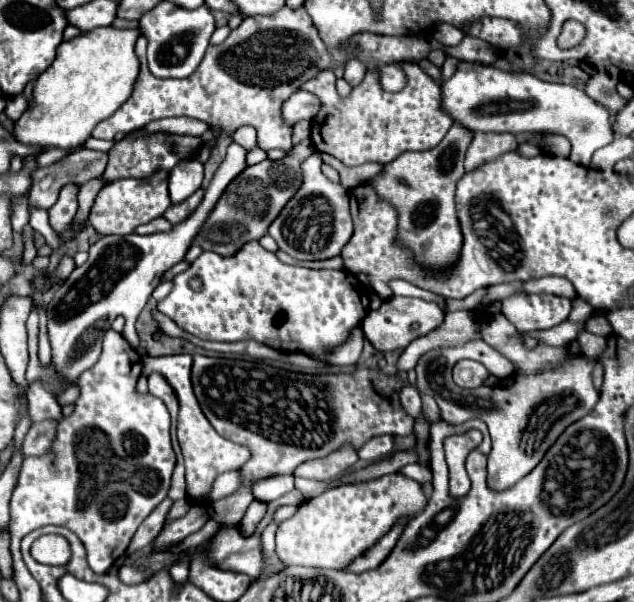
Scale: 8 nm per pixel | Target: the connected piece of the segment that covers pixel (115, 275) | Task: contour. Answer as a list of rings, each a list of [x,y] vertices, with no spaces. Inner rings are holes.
[[[232,142],[228,146],[224,162],[218,166],[210,186],[206,188],[204,200],[192,212],[190,218],[178,222],[170,232],[138,236],[104,236],[88,250],[88,260],[78,266],[54,292],[52,302],[46,306],[48,316],[48,340],[52,346],[52,366],[56,376],[60,378],[60,390],[50,394],[58,398],[60,392],[66,390],[68,384],[74,384],[78,376],[88,370],[98,360],[98,336],[106,332],[118,316],[126,318],[126,340],[132,348],[138,348],[140,340],[134,328],[134,322],[142,308],[146,306],[152,290],[160,284],[164,272],[168,272],[174,264],[178,264],[188,248],[192,246],[196,234],[200,232],[202,224],[206,222],[208,214],[216,206],[218,198],[226,190],[226,186],[246,168],[246,154],[248,150]]]

